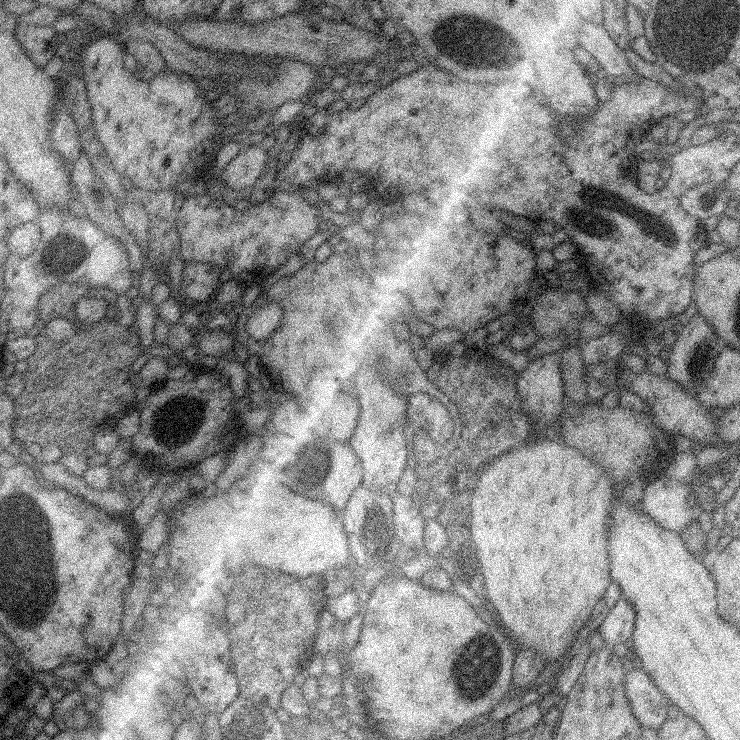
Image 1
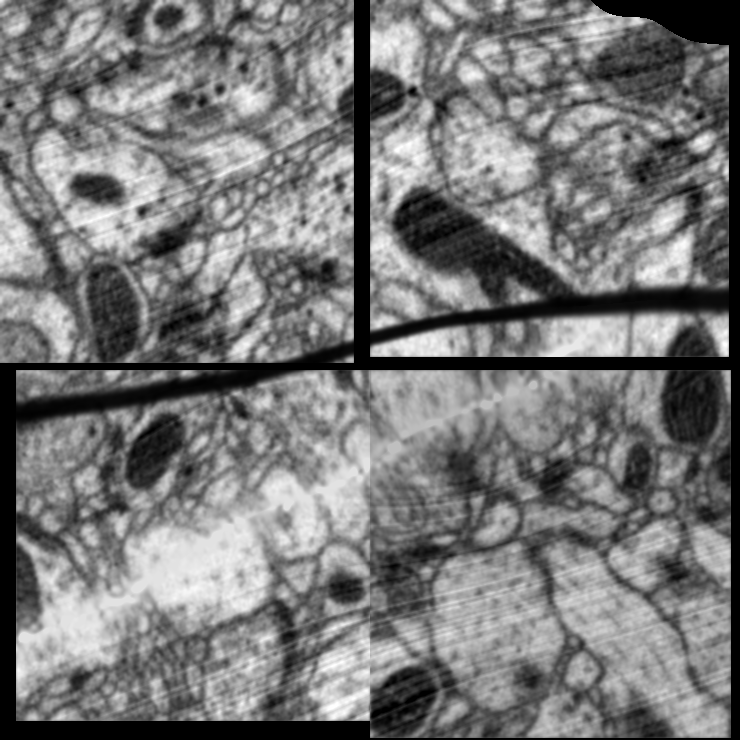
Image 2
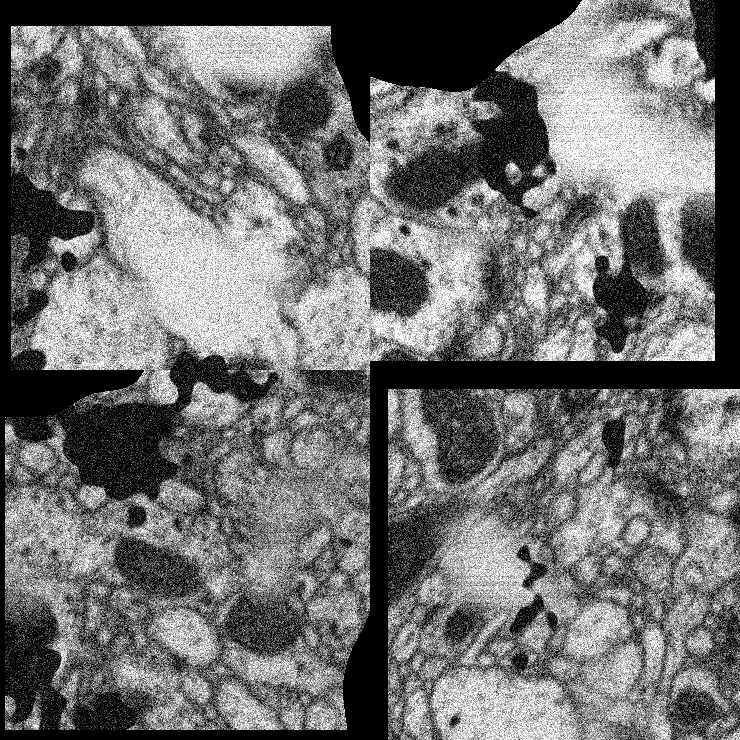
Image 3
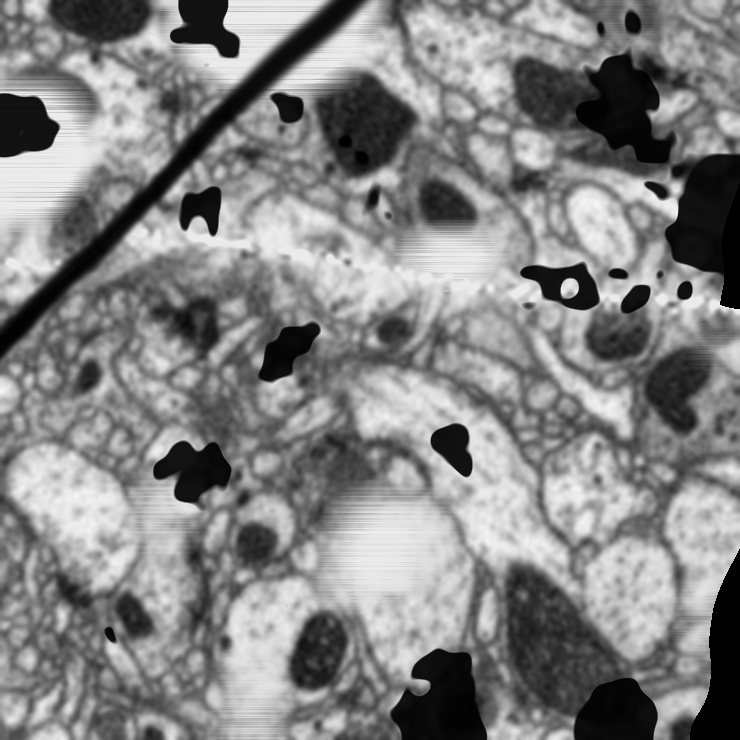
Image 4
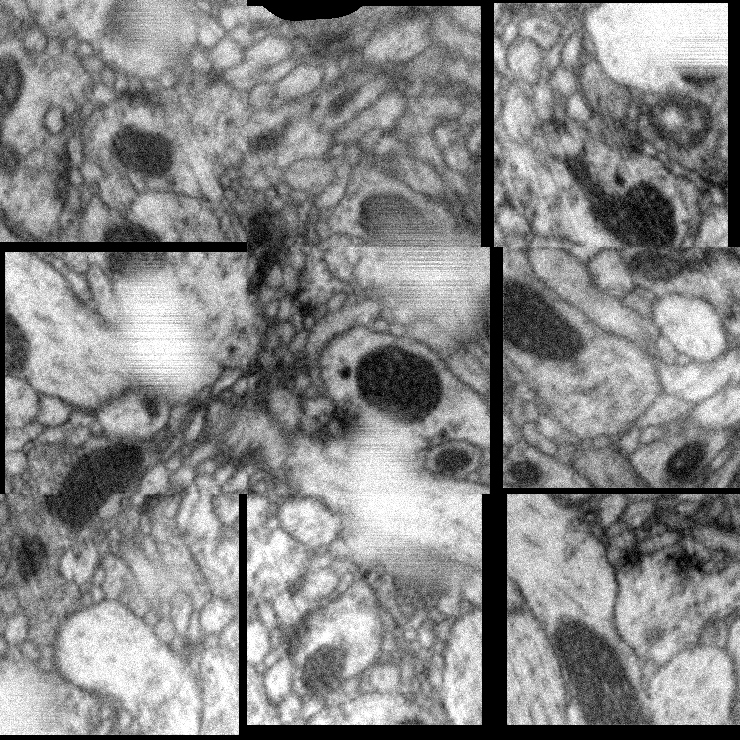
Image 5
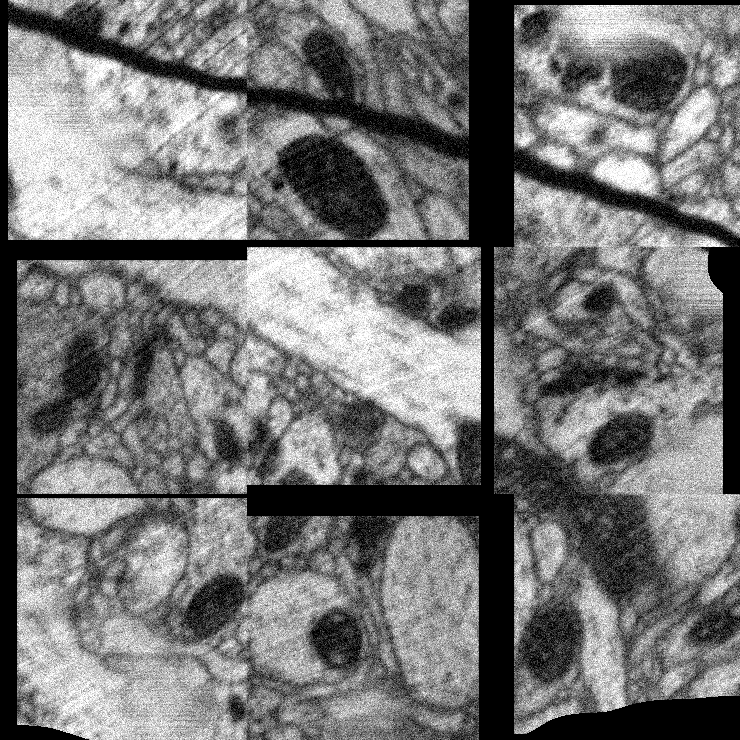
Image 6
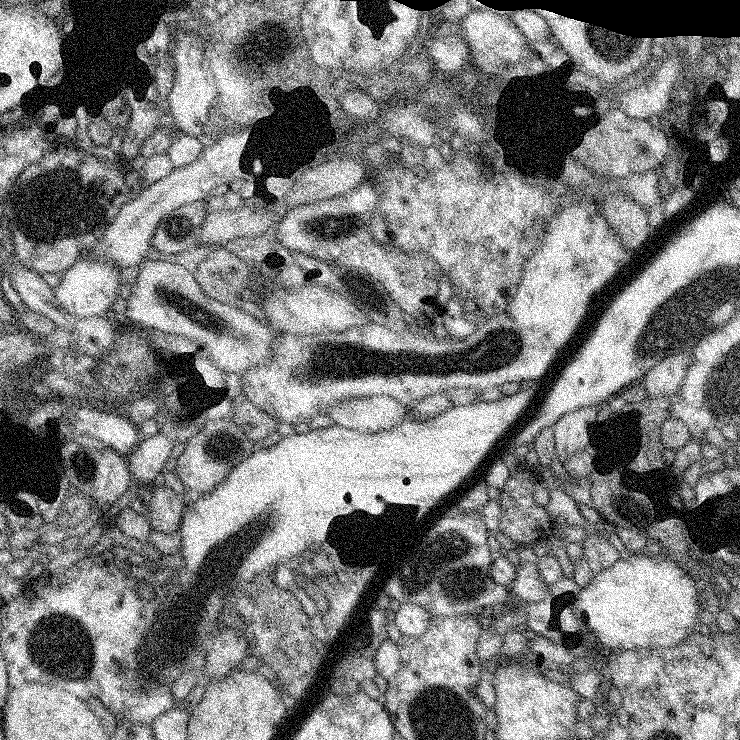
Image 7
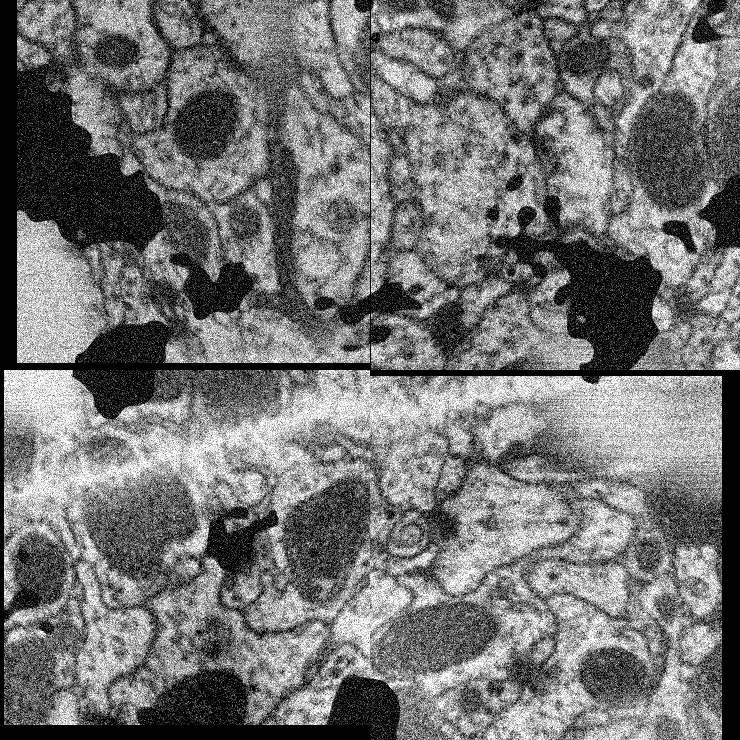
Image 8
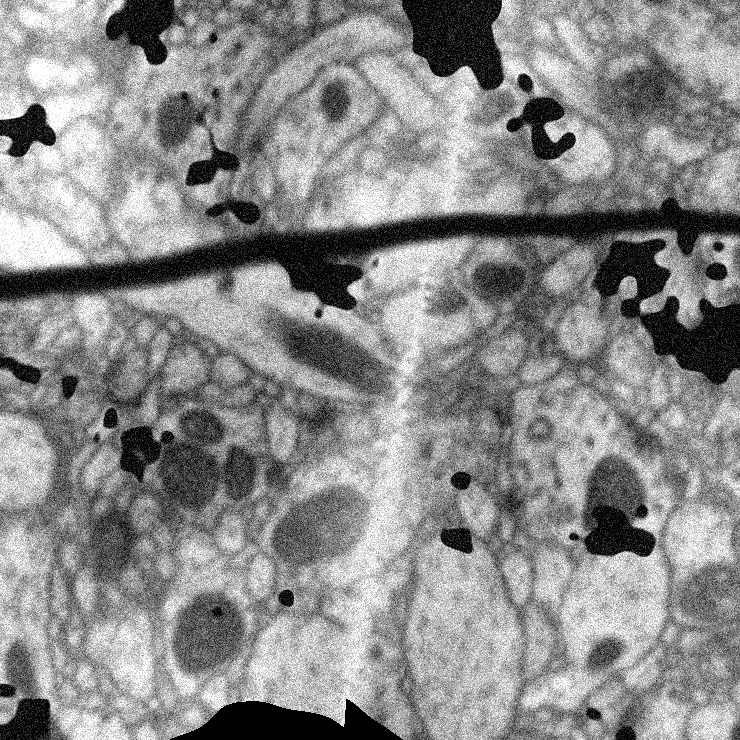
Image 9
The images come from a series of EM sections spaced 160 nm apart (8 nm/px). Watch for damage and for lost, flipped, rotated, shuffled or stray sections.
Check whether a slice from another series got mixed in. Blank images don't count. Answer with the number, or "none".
8

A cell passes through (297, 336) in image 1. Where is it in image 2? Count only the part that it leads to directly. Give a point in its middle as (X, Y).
(292, 394)

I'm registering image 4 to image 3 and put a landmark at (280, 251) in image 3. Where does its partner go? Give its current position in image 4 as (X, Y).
(582, 501)

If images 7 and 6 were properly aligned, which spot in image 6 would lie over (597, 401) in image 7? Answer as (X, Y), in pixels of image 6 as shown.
(89, 286)

